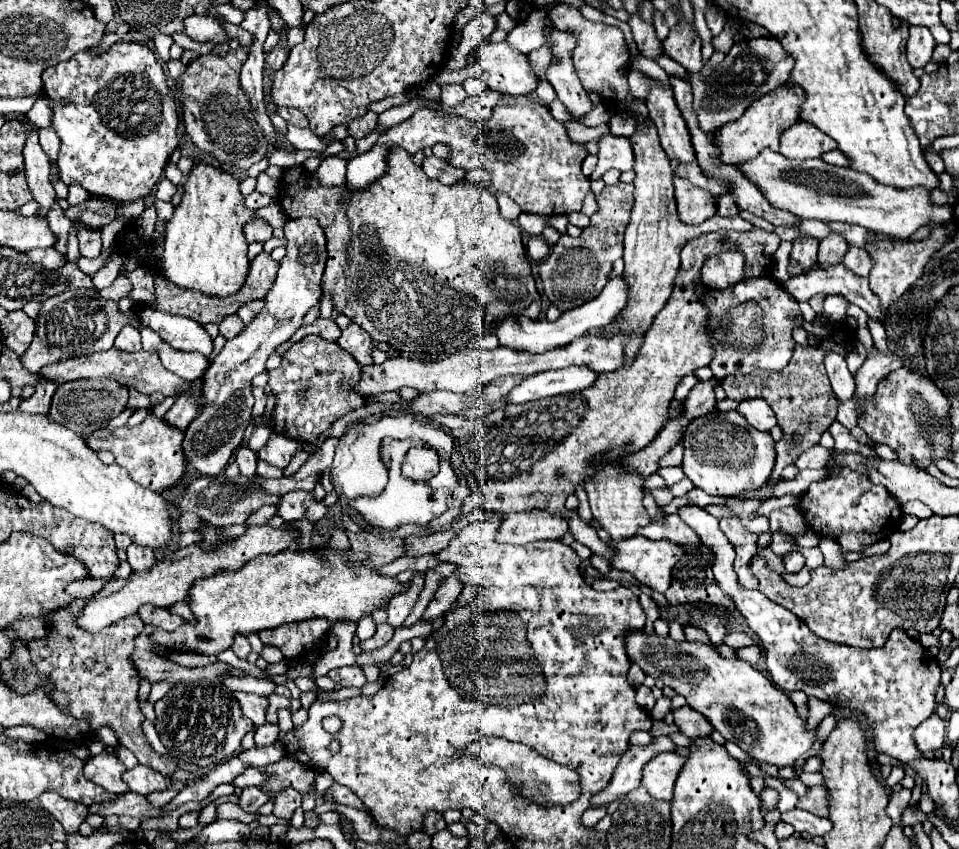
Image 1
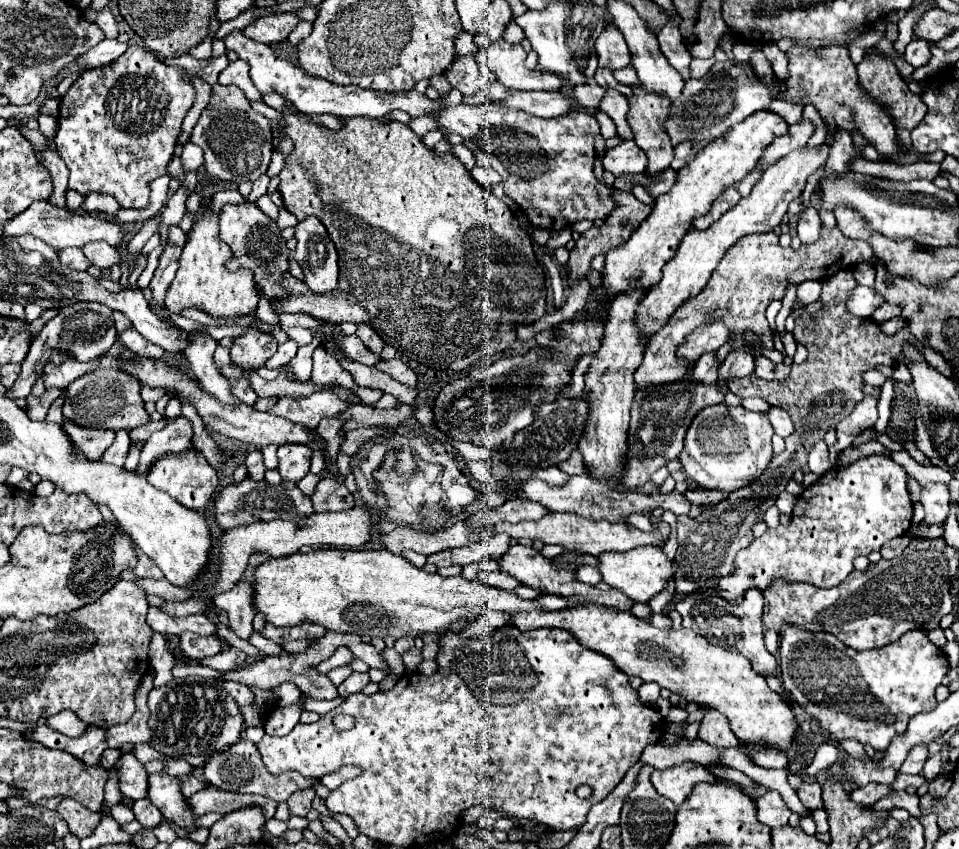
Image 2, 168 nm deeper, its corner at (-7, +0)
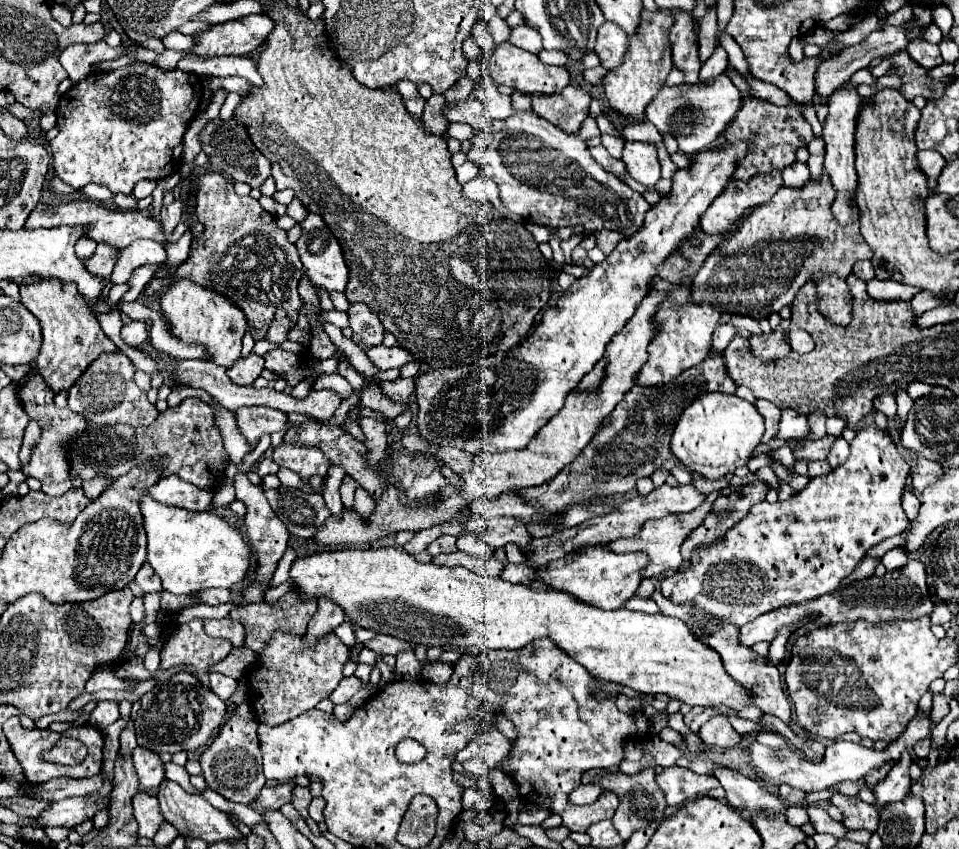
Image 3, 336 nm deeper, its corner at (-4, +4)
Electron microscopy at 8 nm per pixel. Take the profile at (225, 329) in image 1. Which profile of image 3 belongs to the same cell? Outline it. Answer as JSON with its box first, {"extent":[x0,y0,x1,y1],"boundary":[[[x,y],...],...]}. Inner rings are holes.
{"extent":[227,354,263,386],"boundary":[[[249,354],[247,358],[239,358],[233,368],[227,370],[227,376],[239,386],[251,386],[263,372],[263,358],[257,354]]]}

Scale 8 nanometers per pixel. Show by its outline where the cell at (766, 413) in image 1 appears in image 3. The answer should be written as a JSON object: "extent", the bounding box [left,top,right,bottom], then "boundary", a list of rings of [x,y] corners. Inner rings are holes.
{"extent":[777,410,809,440],"boundary":[[[783,410],[781,412],[781,422],[779,422],[779,432],[777,438],[789,440],[789,438],[805,438],[809,436],[809,424],[807,416],[801,416],[795,410]]]}

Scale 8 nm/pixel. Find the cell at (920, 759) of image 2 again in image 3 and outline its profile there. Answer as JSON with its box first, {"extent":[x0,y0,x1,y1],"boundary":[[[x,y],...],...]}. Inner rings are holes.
{"extent":[873,752,911,808],"boundary":[[[903,752],[901,762],[893,766],[893,770],[887,774],[887,778],[883,778],[881,782],[877,782],[873,786],[877,808],[883,808],[887,802],[903,800],[909,794],[909,786],[911,786],[909,764],[911,764],[911,754]]]}

